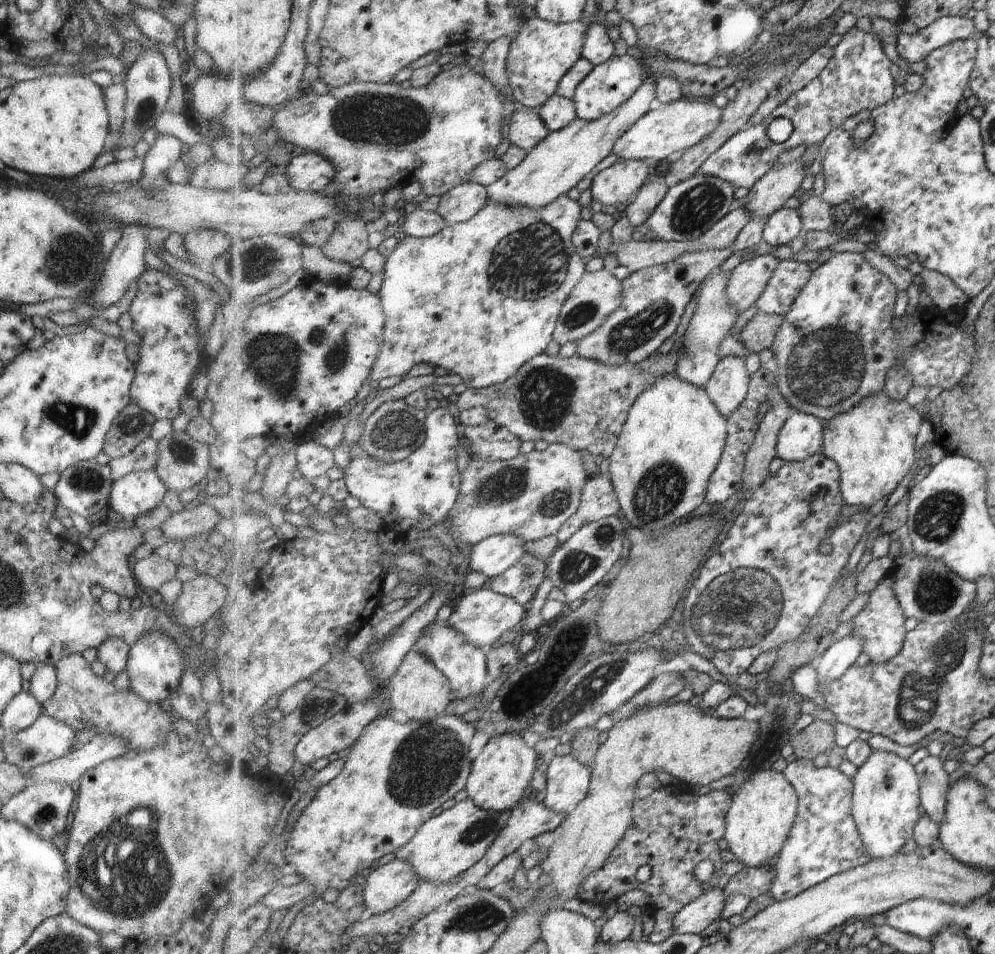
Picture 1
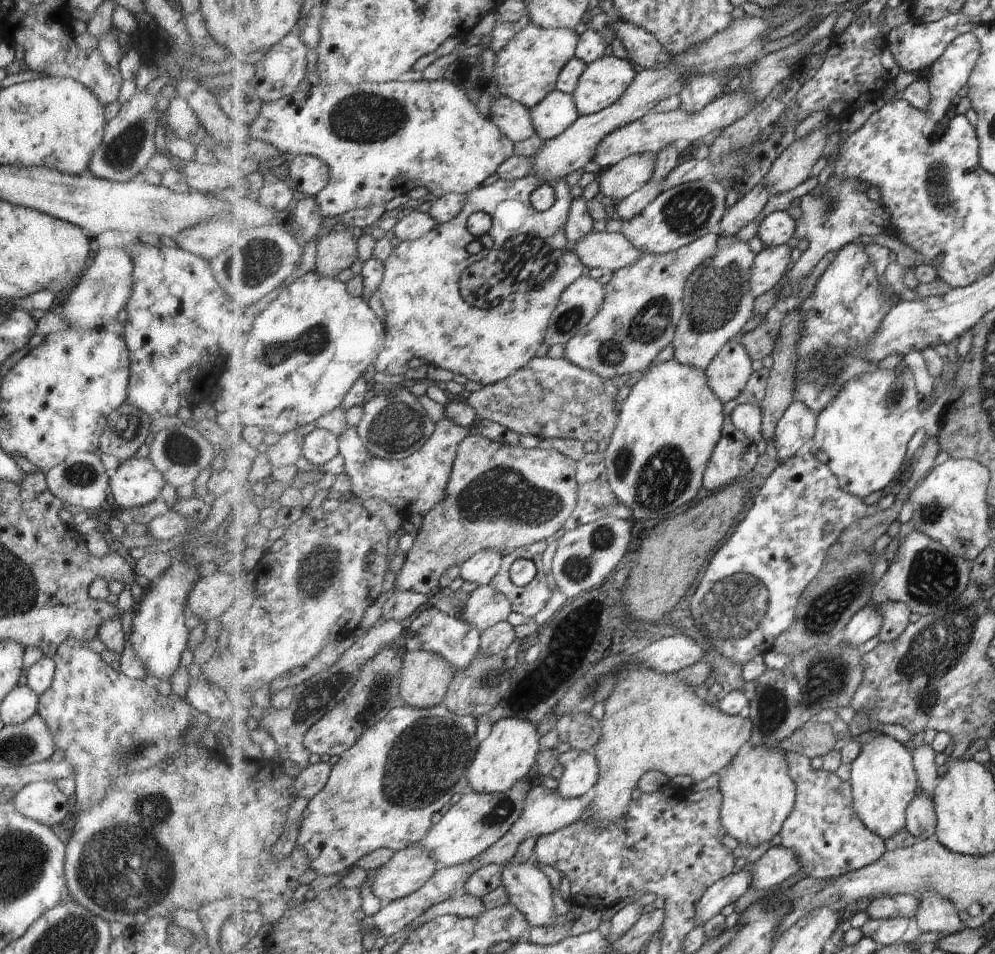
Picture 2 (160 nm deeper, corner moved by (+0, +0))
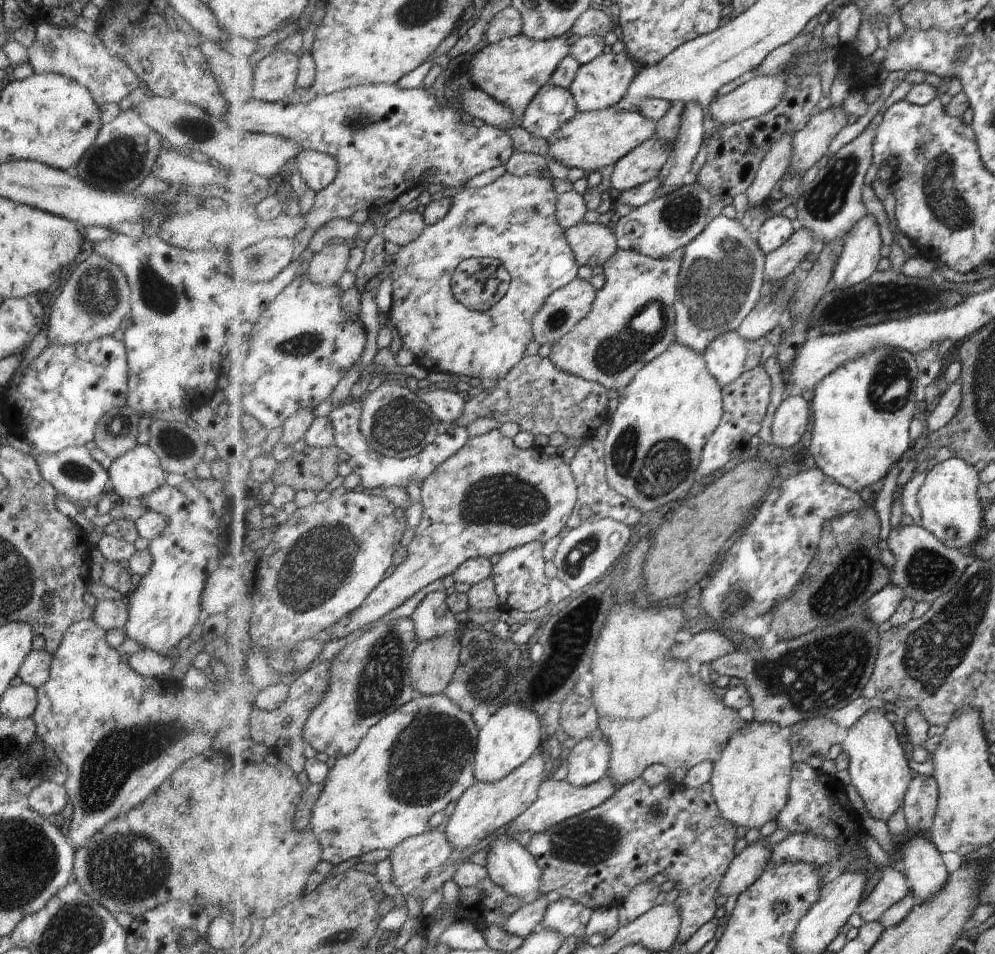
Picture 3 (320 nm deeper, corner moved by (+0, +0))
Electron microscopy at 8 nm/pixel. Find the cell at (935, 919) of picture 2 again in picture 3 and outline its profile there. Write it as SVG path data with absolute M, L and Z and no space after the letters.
M904 835L902 838L906 842L902 850L905 874L910 878L919 903L939 892L950 875L937 845L928 835L922 836L915 835L909 839Z

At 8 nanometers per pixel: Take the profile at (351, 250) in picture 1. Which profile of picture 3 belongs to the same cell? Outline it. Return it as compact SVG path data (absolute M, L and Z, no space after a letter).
M330 242L313 256L307 274L317 284L333 286L348 271L352 246L348 242Z

